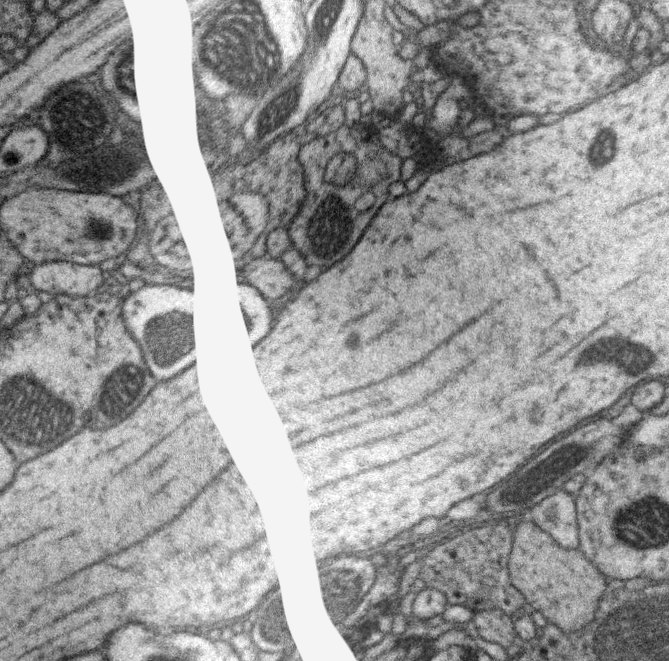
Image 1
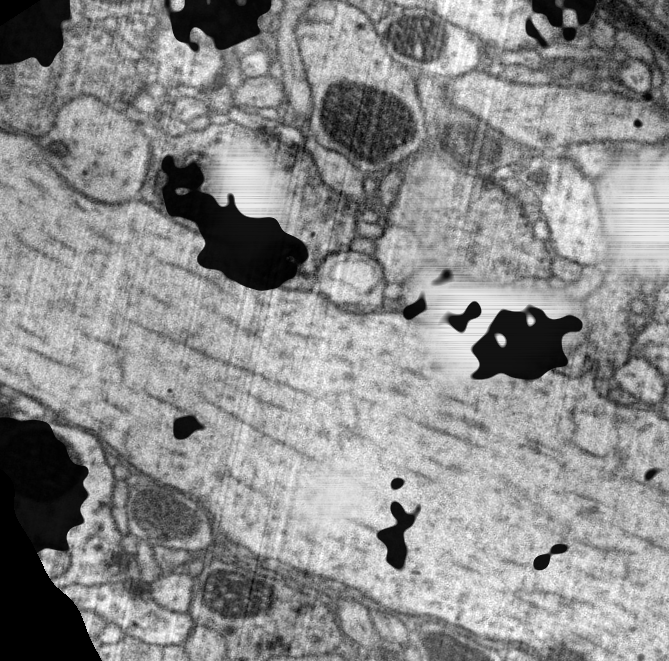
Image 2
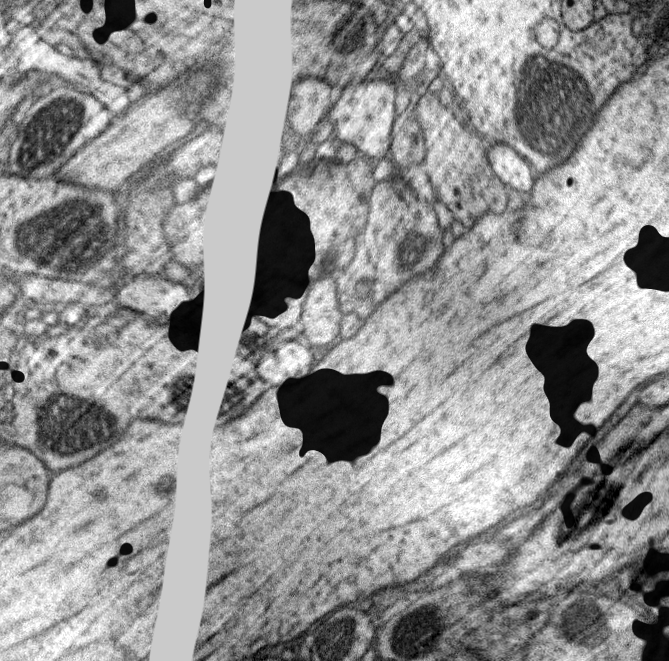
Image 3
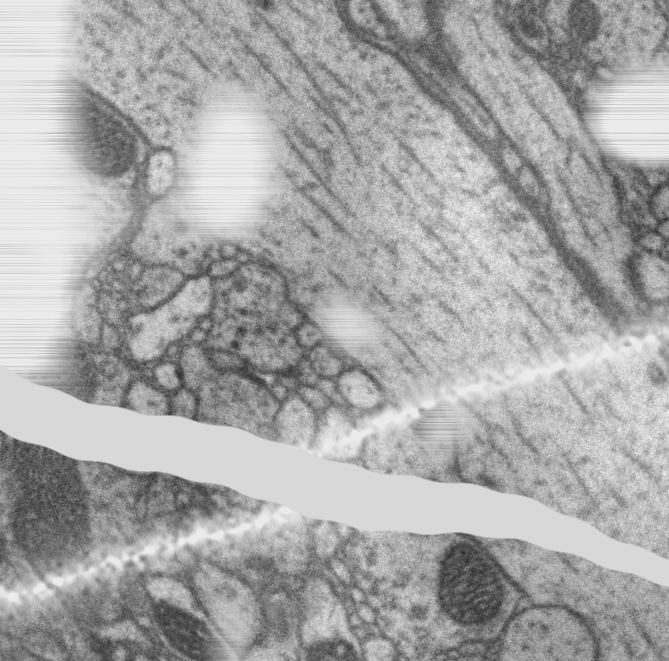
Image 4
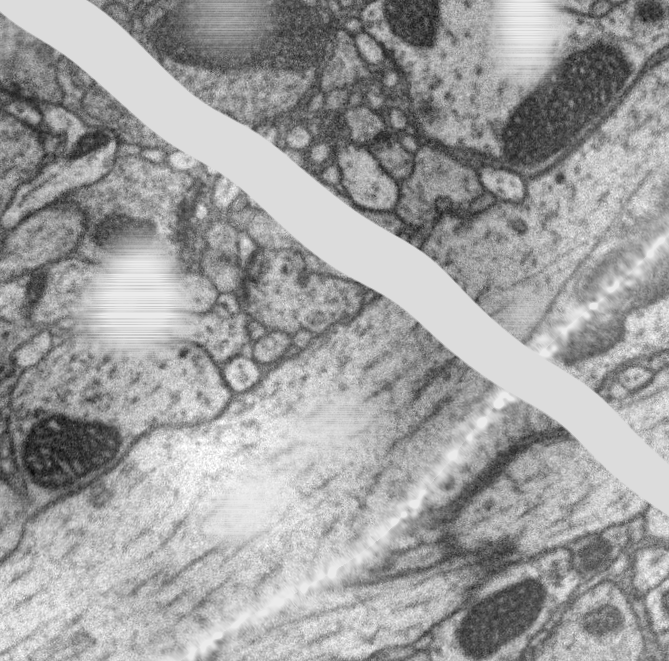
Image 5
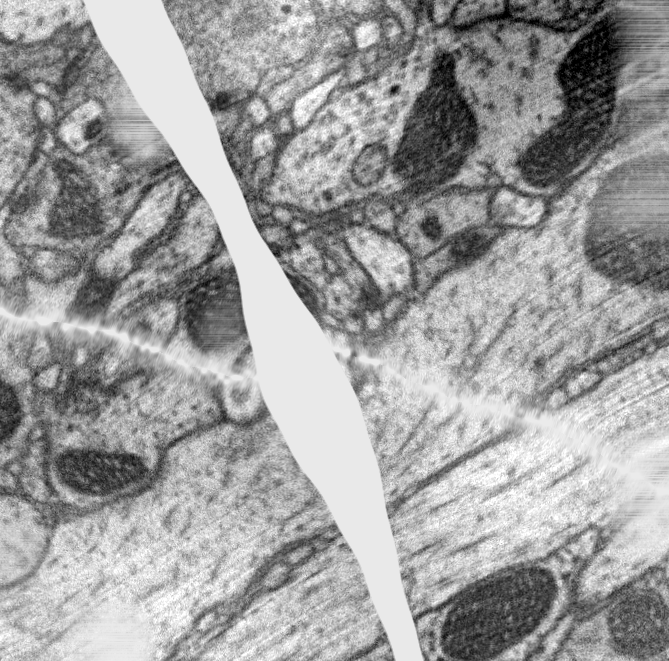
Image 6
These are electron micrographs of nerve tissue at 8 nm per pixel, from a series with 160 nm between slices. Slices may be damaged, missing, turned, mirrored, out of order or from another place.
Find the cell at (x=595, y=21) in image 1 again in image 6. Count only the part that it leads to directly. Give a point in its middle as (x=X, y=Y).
(x=546, y=5)

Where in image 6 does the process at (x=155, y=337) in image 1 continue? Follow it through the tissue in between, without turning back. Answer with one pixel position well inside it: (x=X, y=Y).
(x=244, y=403)

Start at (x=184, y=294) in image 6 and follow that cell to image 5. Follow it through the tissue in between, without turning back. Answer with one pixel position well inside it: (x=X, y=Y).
(x=222, y=334)

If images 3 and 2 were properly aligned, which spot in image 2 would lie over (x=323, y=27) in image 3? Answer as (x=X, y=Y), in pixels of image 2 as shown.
(x=624, y=153)

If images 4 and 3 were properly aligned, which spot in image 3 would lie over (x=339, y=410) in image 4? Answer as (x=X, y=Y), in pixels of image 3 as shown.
(x=271, y=339)

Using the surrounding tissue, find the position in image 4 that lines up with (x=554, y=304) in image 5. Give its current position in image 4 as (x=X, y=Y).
(x=279, y=104)

